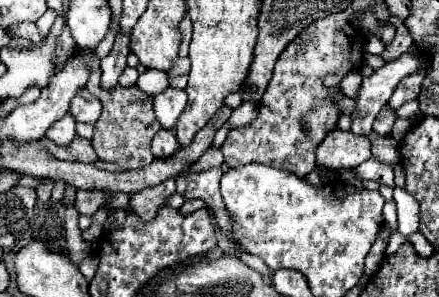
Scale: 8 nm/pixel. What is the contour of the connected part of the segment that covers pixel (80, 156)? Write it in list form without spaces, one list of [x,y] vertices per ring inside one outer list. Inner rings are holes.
[[[46,137],[40,139],[40,143],[44,145],[44,149],[48,149],[56,159],[66,159],[66,161],[80,161],[80,163],[96,163],[98,155],[94,153],[92,145],[88,139],[76,137],[72,141],[72,145],[60,147],[60,145],[52,145],[52,141],[48,141]]]

